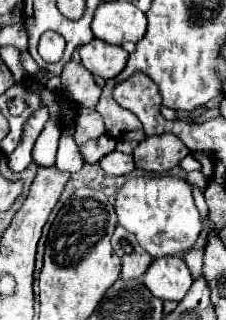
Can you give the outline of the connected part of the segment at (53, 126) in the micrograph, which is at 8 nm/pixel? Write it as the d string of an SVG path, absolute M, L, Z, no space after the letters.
M32 87L31 93L40 93L43 103L48 106L49 110L48 122L46 122L32 149L32 159L38 166L50 167L55 165L61 134L61 126L58 122L60 107L56 95L47 88L42 87L39 90Z

